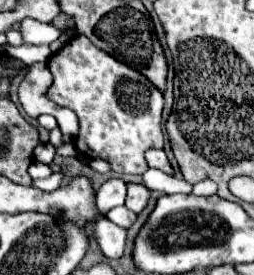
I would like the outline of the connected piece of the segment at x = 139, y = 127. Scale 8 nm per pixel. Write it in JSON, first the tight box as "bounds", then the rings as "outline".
{"bounds":[45,33,163,175],"outline":[[[83,33],[73,37],[61,53],[51,55],[49,69],[53,83],[45,95],[49,95],[53,103],[75,111],[79,117],[79,133],[73,141],[77,151],[87,157],[95,153],[105,159],[115,173],[141,175],[147,171],[145,151],[163,149],[163,93],[143,73],[97,49]]]}

